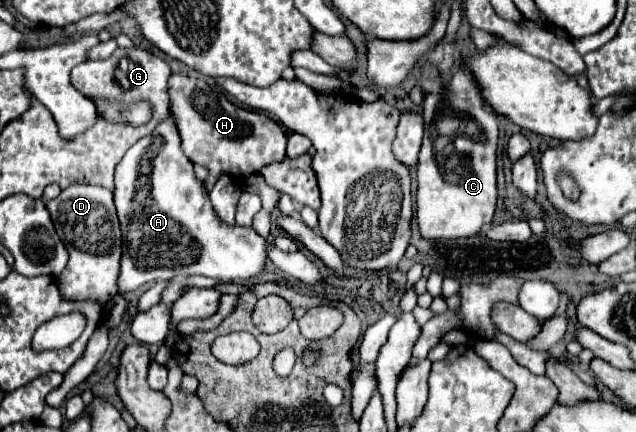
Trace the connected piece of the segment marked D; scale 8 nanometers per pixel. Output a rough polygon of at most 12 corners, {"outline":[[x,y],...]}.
{"outline":[[108,188],[46,202],[70,258],[64,300],[118,294],[120,224]]}

